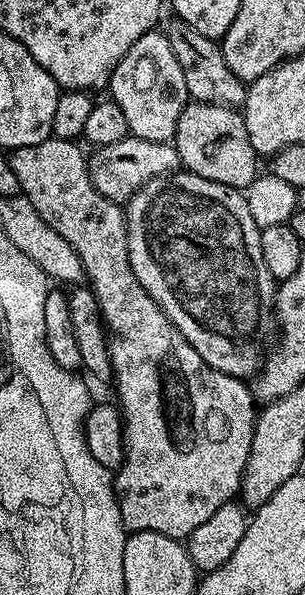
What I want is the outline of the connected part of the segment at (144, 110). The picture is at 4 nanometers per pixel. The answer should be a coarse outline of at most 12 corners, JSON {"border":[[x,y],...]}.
{"border":[[166,33],[125,52],[109,98],[130,137],[171,142],[189,95]]}

